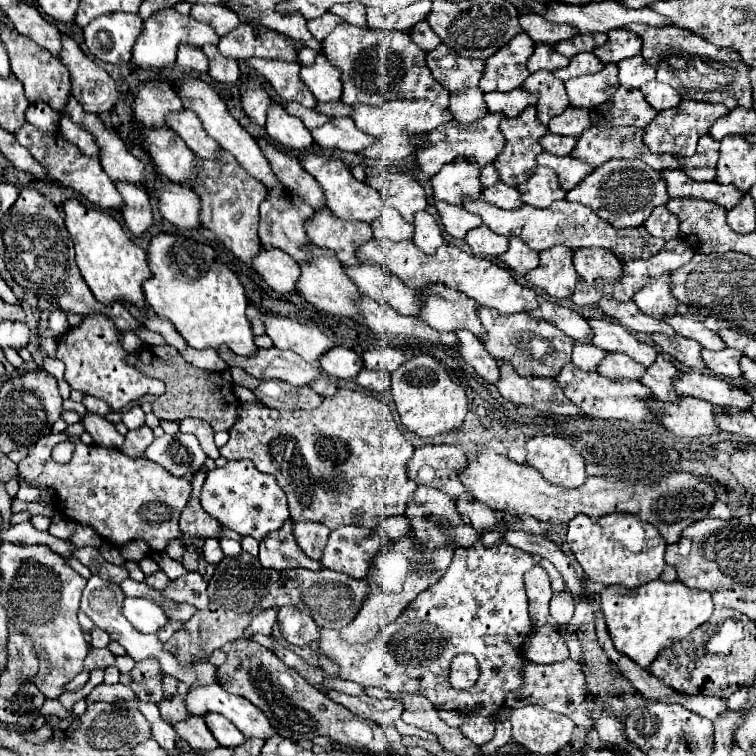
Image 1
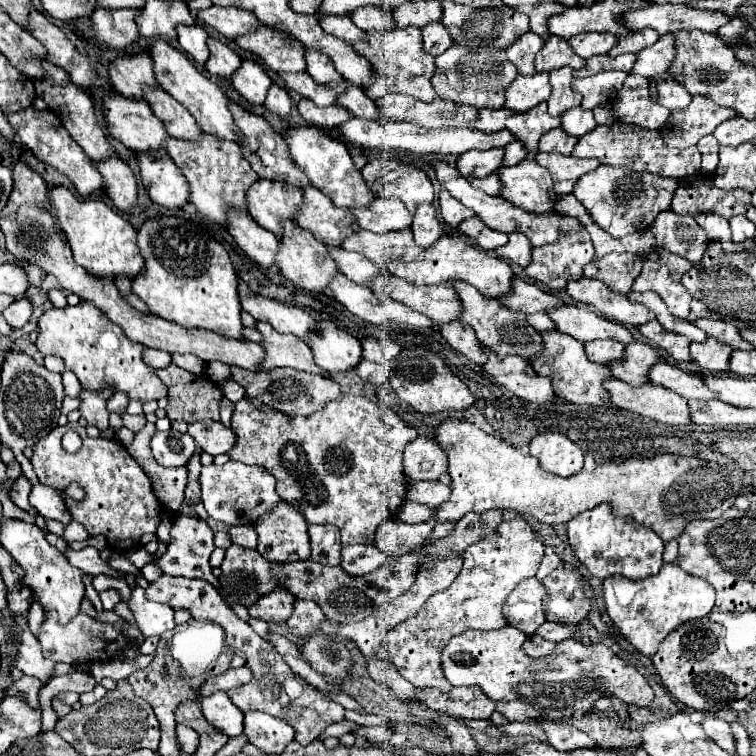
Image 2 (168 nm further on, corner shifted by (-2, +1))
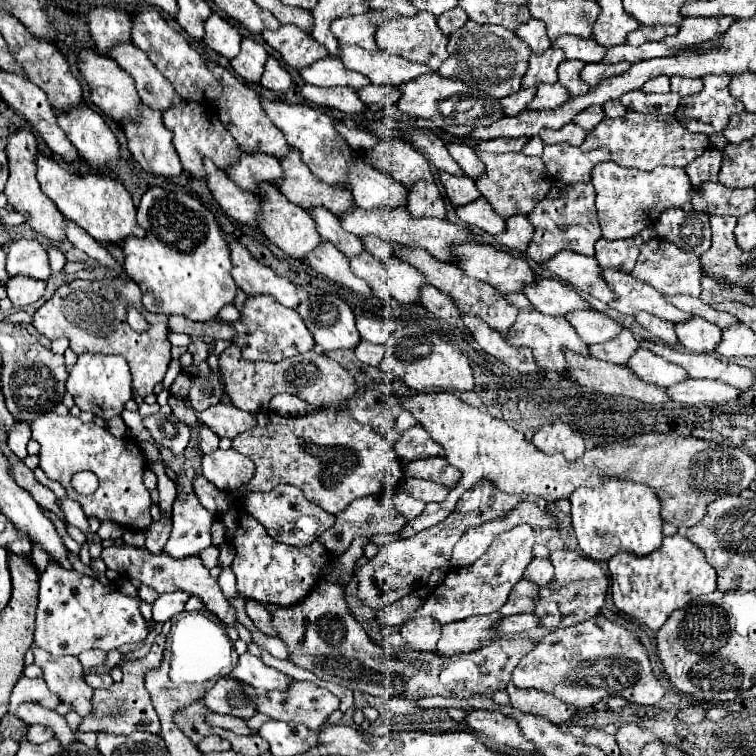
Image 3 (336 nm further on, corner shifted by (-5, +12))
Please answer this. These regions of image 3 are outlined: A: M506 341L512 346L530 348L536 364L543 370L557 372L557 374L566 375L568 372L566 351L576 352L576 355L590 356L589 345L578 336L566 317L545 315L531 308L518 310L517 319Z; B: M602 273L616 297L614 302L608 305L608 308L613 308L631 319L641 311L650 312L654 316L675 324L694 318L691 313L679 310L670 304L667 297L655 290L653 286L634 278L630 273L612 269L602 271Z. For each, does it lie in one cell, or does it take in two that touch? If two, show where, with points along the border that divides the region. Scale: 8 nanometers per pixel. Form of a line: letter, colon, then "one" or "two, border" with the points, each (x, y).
A: one
B: one

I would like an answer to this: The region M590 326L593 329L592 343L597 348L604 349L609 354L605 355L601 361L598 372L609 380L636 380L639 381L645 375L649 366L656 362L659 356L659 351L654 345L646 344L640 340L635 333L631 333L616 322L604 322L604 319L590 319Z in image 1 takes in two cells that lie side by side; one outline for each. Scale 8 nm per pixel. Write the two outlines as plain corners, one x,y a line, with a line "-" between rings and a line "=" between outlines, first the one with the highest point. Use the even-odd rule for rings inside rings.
590,319
589,323
593,329
592,343
597,348
630,356
646,369
656,362
660,354
657,347
646,344
620,324
604,322
604,319
=
609,352
601,361
598,372
609,380
636,380
645,375
646,367
634,361
630,356
617,352

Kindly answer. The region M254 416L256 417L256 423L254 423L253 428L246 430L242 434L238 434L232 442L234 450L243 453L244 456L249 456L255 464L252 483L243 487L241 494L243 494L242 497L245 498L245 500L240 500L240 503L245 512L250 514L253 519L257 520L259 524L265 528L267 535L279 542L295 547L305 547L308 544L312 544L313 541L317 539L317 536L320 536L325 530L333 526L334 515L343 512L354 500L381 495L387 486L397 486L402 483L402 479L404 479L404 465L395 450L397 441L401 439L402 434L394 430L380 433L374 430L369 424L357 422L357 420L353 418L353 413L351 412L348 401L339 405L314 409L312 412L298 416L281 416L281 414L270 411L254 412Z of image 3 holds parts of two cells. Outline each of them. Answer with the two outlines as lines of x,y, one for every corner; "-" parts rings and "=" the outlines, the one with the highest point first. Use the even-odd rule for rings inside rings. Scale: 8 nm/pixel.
348,401
298,416
281,416
270,411
254,412
254,416
256,423
253,428
238,434
232,442
234,450
249,456
255,464
252,483
243,487
241,494
268,492
277,485
295,486
309,502
328,514
336,515
348,508
354,500
381,495
387,486
397,486
404,479
404,465
395,450
402,434
394,430
380,433
369,424
357,422
=
277,485
268,492
250,492
243,494
245,500
240,503
253,519
267,531
267,535
279,542
305,547
312,544
325,530
334,523
334,514
328,514
319,506
309,502
299,488
290,485

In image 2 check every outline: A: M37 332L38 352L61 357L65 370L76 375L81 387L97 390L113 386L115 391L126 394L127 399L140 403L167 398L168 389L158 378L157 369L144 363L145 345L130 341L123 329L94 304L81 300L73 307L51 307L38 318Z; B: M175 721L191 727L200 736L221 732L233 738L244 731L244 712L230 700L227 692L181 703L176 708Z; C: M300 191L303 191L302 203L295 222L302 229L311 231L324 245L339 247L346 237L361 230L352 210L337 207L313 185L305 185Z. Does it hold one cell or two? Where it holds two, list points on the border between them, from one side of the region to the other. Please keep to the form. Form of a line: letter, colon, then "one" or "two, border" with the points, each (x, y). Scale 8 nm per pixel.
A: one
B: two, border (200, 701), (201, 714), (220, 731)
C: one

